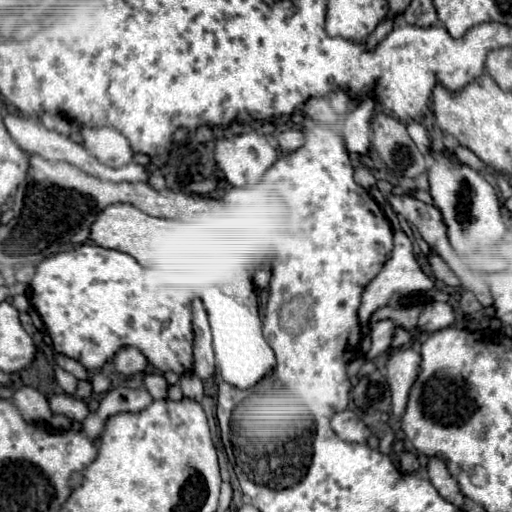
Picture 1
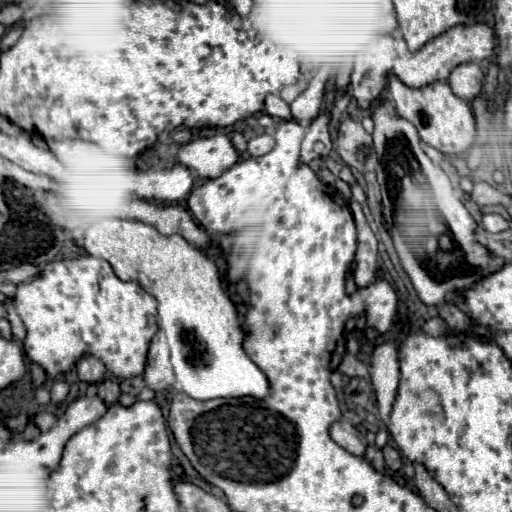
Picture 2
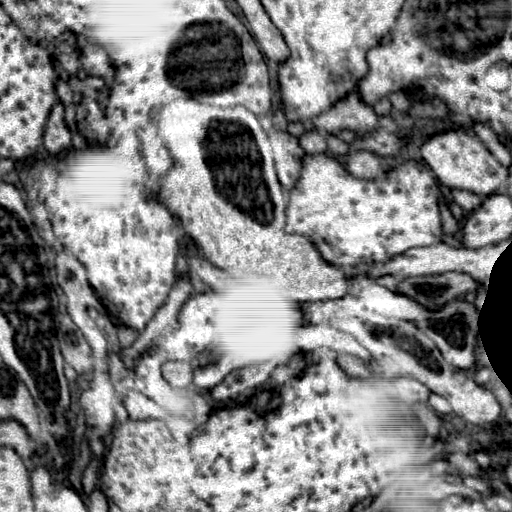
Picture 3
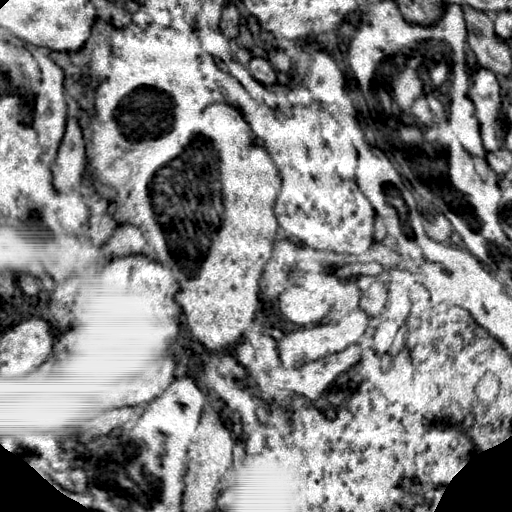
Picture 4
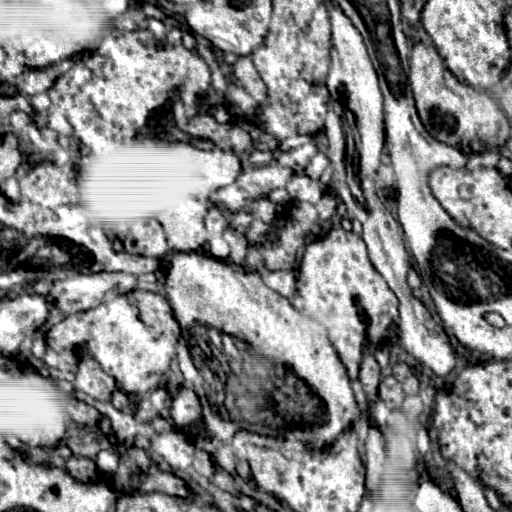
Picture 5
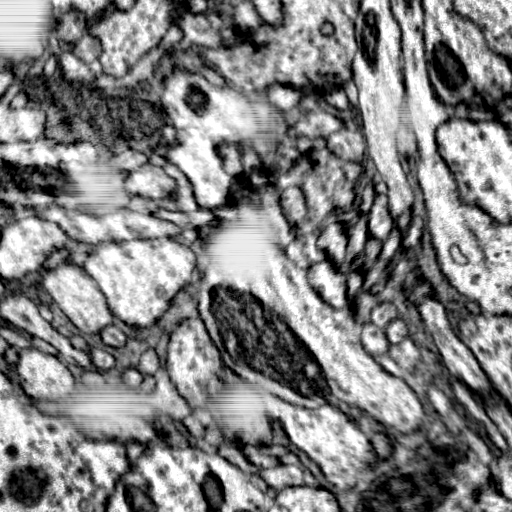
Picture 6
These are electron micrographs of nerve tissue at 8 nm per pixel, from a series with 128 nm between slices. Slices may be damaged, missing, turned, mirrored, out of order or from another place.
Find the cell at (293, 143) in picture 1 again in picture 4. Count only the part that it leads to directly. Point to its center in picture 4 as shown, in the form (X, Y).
(373, 300)

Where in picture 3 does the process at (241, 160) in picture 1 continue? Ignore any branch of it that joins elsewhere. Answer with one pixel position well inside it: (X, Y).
(257, 374)

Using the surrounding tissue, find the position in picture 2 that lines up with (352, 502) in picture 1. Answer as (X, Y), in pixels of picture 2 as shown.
(343, 504)

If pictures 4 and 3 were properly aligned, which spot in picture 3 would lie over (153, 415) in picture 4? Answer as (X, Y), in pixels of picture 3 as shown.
(402, 293)

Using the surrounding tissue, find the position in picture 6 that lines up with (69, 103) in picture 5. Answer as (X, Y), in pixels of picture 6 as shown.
(96, 45)

